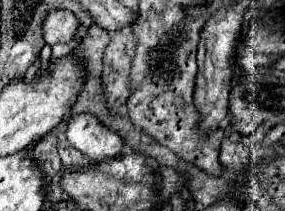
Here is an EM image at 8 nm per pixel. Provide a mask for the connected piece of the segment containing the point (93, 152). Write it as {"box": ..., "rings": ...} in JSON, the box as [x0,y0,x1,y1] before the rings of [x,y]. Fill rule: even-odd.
{"box":[67,113,123,163],"rings":[[[79,113],[67,125],[67,139],[93,163],[103,163],[121,155],[123,139],[103,127],[93,115]]]}

